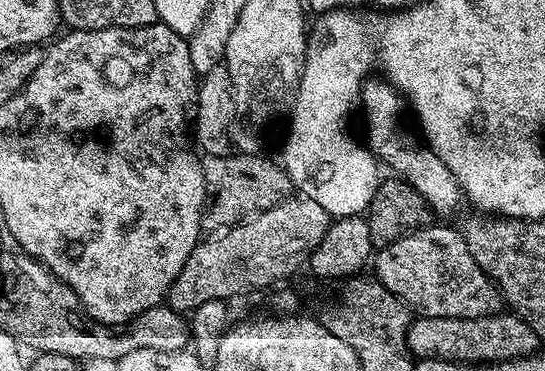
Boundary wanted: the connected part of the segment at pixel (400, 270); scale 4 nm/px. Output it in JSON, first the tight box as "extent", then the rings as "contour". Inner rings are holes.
{"extent":[374,225,502,319],"contour":[[[429,225],[413,235],[379,248],[374,255],[374,277],[394,297],[404,300],[417,316],[477,319],[498,315],[502,296],[496,282],[474,261],[463,234],[452,227]]]}

